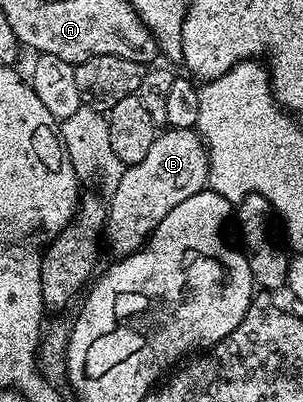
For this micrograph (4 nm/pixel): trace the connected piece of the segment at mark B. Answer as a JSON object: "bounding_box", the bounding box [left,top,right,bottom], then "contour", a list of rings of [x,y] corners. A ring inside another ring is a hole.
{"bounding_box":[108,129,210,257],"contour":[[[166,129],[155,134],[148,157],[125,168],[119,183],[108,199],[108,235],[118,257],[139,251],[150,234],[192,193],[207,190],[210,178],[210,157],[201,135],[194,129]]]}

